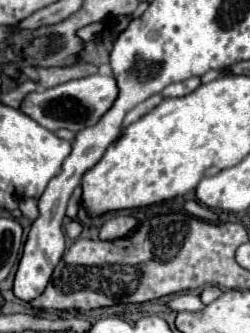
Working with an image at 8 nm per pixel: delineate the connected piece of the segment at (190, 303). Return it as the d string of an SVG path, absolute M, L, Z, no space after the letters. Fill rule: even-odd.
M180 294L176 296L174 300L168 302L168 306L176 312L182 312L182 310L188 310L188 312L200 312L204 308L204 304L200 302L198 294Z

